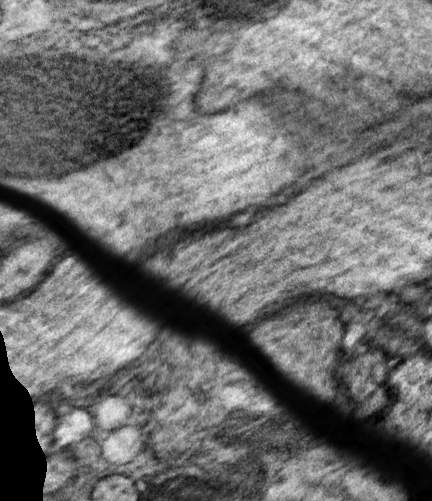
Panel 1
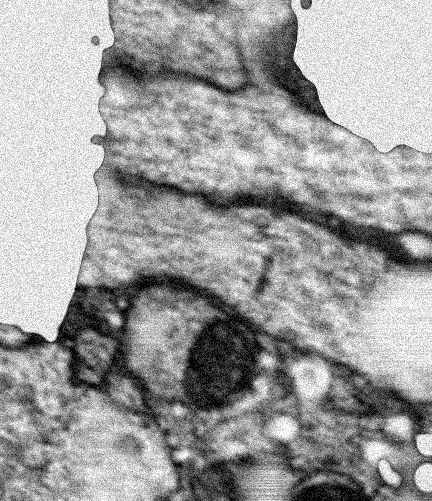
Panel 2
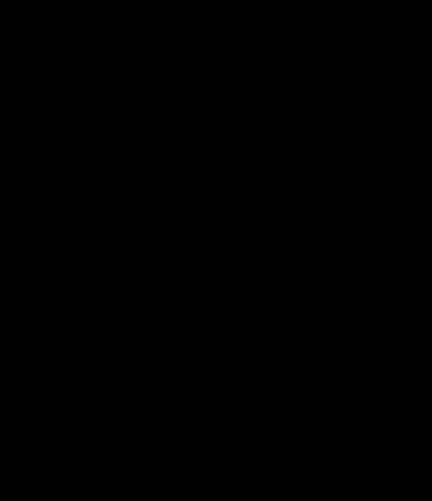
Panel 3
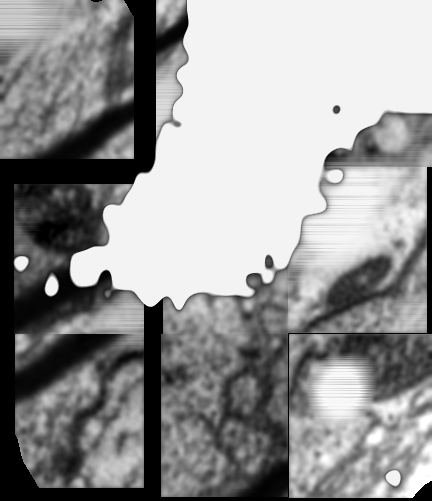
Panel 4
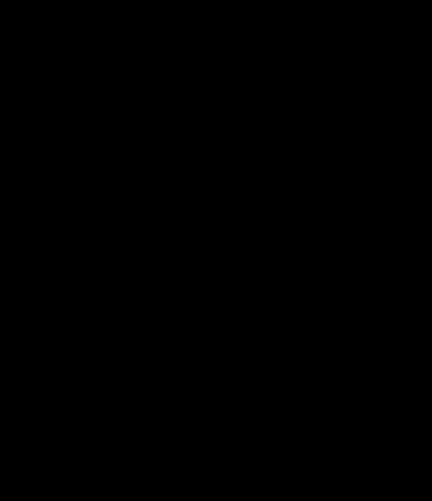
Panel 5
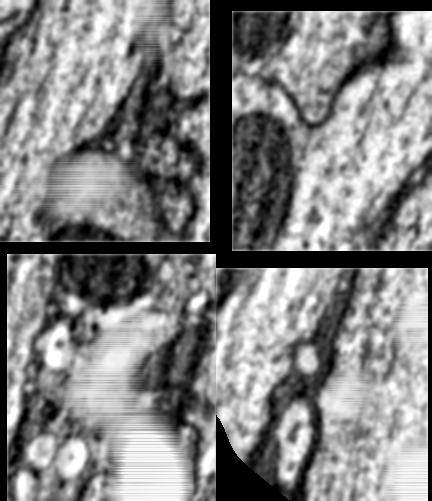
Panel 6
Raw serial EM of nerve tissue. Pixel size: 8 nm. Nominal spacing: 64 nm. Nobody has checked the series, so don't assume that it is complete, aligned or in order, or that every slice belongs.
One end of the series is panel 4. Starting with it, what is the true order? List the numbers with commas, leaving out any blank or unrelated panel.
4, 2, 6, 1

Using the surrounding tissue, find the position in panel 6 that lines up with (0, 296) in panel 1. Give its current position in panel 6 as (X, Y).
(299, 458)

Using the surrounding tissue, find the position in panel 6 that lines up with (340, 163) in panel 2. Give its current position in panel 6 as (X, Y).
(314, 245)

